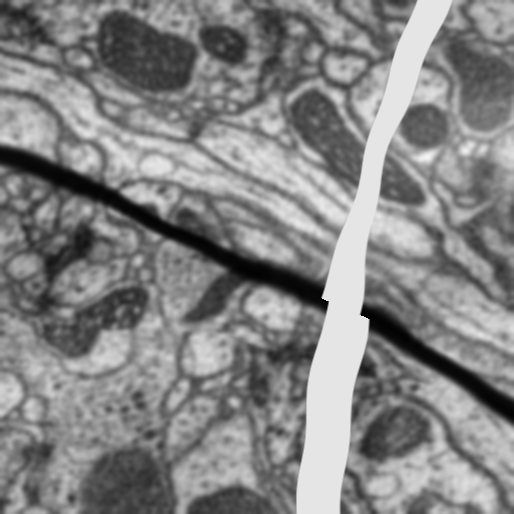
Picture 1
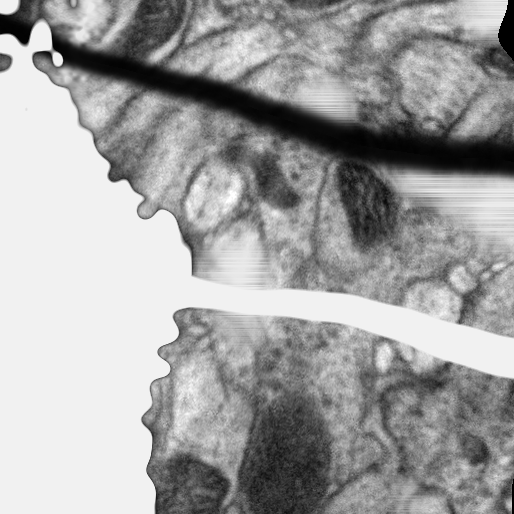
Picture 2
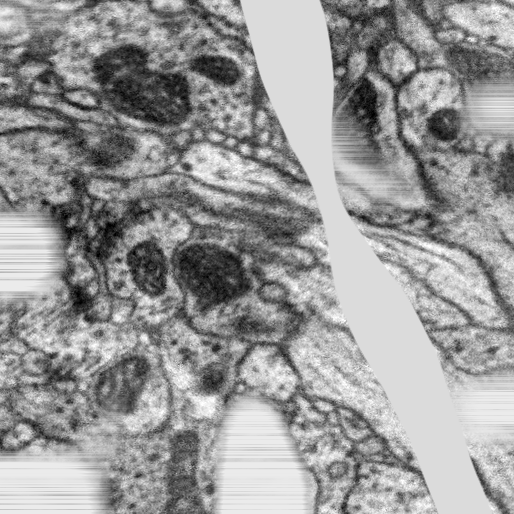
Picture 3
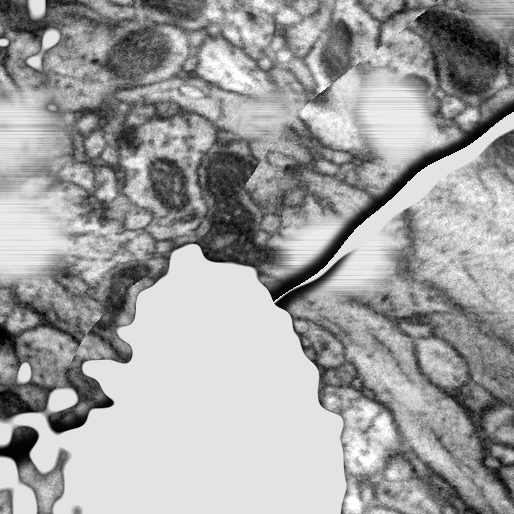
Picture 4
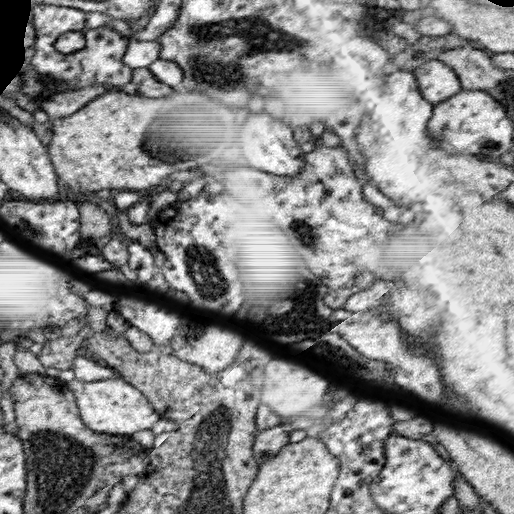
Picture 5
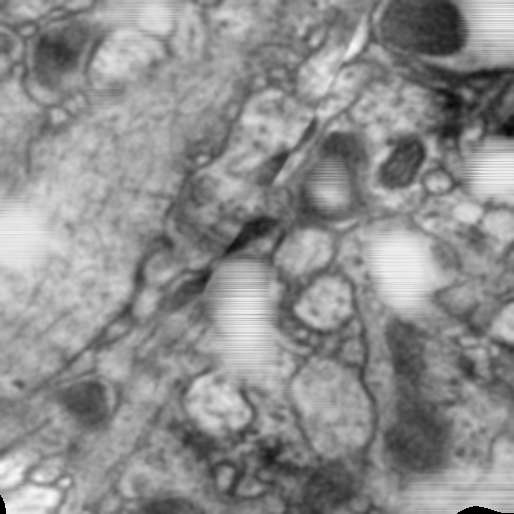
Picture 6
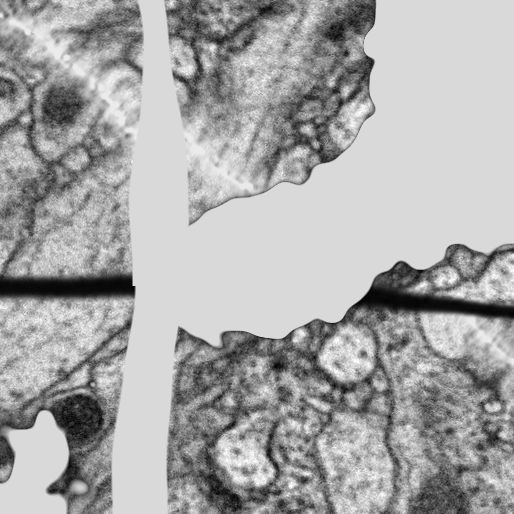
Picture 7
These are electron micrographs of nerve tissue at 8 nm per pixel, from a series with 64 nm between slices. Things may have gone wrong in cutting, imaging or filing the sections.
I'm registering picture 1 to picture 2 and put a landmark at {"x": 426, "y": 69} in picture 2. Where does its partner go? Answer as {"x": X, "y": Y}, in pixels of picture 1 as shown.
{"x": 30, "y": 130}

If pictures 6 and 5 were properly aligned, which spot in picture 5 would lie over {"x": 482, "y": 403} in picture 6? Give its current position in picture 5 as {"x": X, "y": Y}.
{"x": 137, "y": 508}

